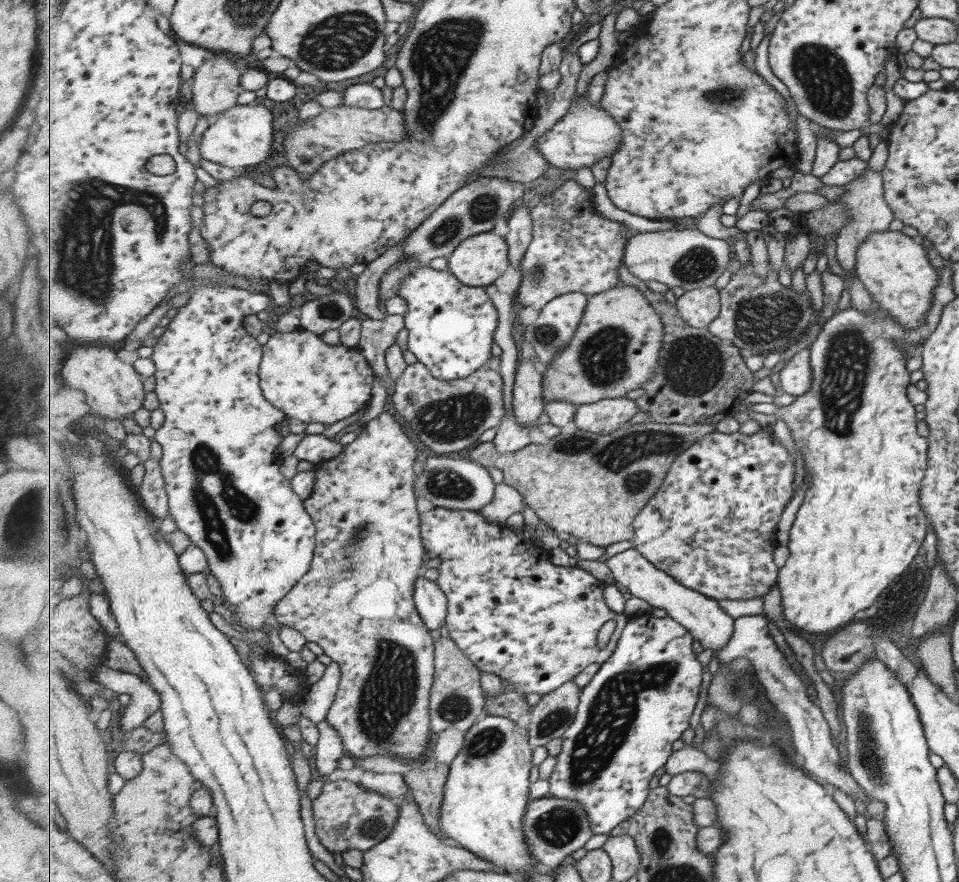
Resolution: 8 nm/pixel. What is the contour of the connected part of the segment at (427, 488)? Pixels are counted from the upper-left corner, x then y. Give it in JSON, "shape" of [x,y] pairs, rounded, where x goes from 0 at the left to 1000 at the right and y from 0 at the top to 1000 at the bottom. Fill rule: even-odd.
{"shape":[[[456,515],[445,519],[442,534],[434,542],[434,550],[437,562],[442,563],[453,575],[472,578],[499,579],[514,569],[517,558],[510,533],[484,515],[480,519]]]}

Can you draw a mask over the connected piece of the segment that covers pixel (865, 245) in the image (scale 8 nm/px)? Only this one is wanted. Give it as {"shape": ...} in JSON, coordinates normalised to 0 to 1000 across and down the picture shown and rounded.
{"shape":[[[925,260],[921,263],[911,263],[903,268],[894,280],[891,295],[891,308],[907,333],[910,346],[921,350],[943,375],[951,375],[951,372],[961,368],[964,356],[970,351],[972,327],[979,322],[979,312],[969,299],[964,280],[956,271],[946,269],[940,262]]]}

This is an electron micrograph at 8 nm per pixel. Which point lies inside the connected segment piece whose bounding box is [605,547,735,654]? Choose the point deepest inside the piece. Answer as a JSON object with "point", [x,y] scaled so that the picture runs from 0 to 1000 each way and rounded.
{"point":[734,700]}

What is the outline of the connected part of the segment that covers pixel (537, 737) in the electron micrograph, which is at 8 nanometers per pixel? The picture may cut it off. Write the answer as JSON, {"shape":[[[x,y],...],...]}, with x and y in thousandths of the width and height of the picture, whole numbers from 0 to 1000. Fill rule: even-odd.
{"shape":[[[594,771],[569,787],[556,804],[552,827],[557,849],[572,844],[579,837],[586,837],[602,812],[607,782],[599,771]]]}

